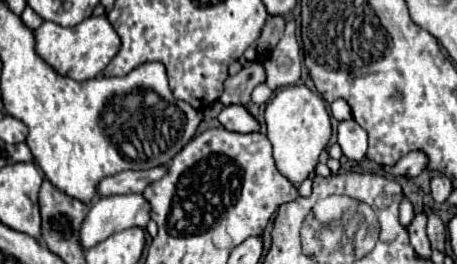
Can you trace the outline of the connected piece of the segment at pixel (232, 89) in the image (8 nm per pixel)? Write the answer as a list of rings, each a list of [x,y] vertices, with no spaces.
[[[252,62],[250,66],[242,68],[236,76],[230,76],[224,82],[224,92],[218,98],[224,106],[230,104],[248,104],[250,102],[250,92],[264,82],[264,66],[262,62]]]

